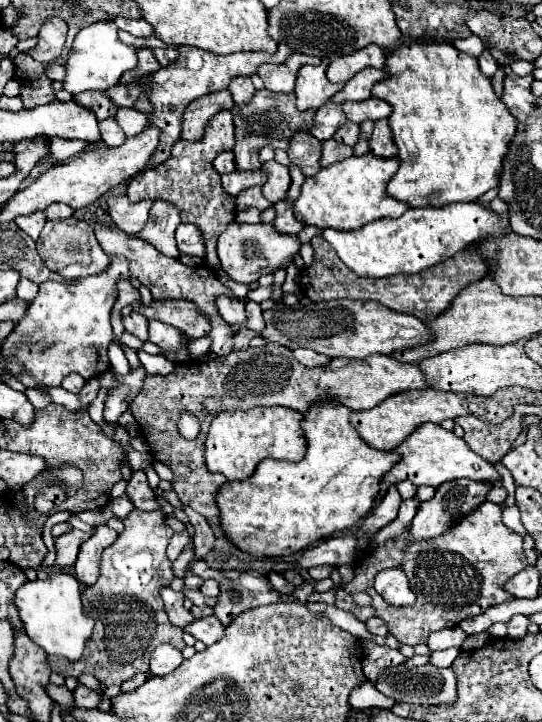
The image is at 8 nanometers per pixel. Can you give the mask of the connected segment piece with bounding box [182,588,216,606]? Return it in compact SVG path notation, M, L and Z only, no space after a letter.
M184 588L182 590L188 600L192 600L196 606L214 606L216 598L206 598L198 588Z

